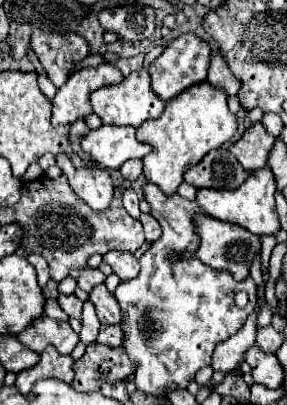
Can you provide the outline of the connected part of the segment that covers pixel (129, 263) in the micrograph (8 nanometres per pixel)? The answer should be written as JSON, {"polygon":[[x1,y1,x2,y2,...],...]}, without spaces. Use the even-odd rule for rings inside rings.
{"polygon":[[109,251,103,255,103,259,113,267,113,273,117,273,121,281,129,281,139,275,139,261,133,257,133,253]]}

